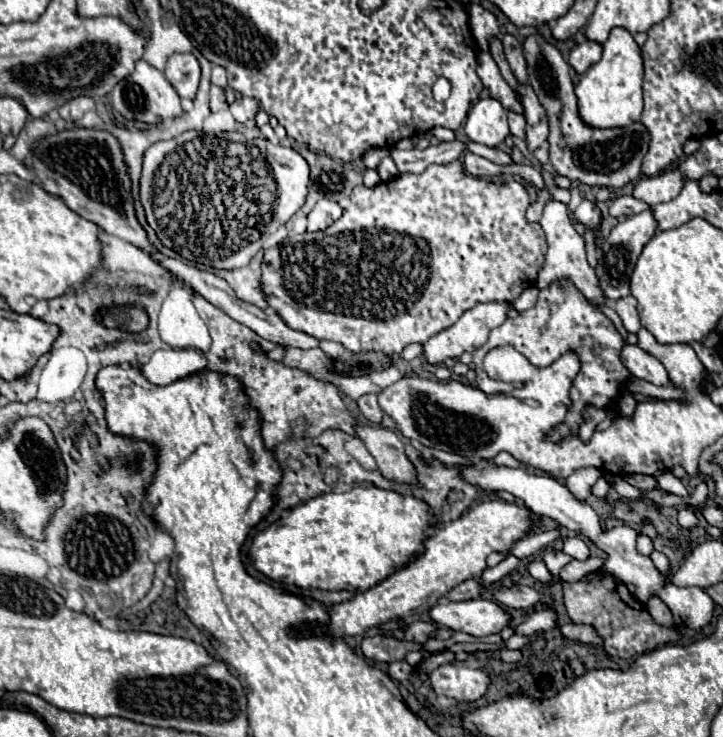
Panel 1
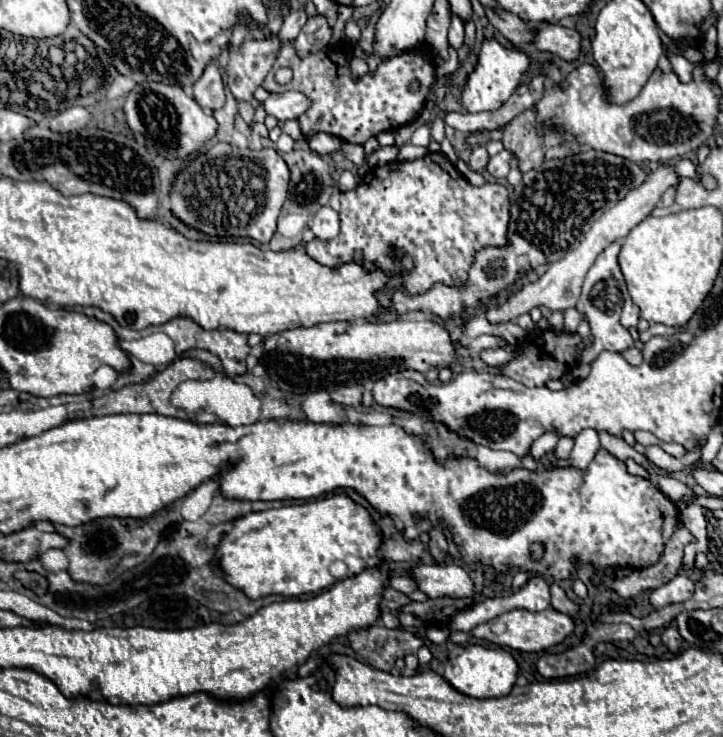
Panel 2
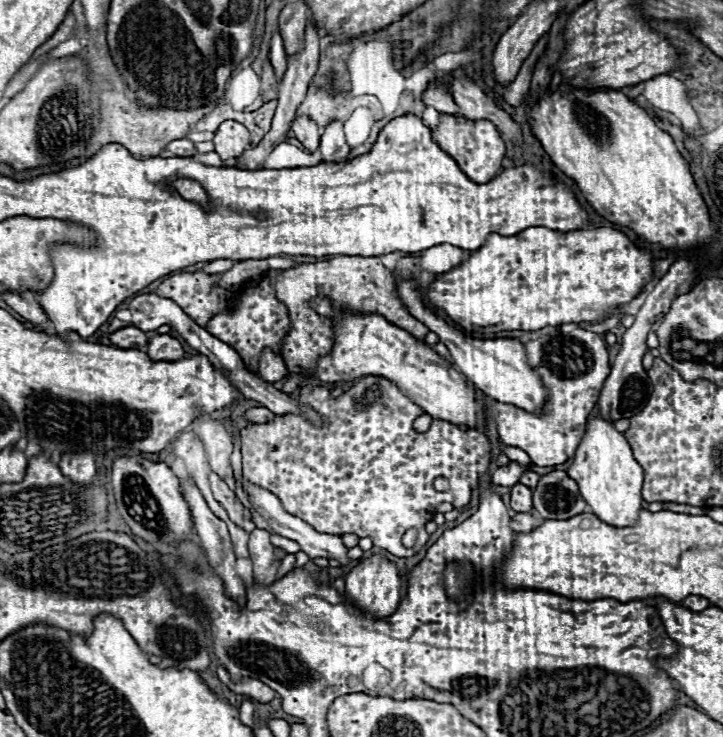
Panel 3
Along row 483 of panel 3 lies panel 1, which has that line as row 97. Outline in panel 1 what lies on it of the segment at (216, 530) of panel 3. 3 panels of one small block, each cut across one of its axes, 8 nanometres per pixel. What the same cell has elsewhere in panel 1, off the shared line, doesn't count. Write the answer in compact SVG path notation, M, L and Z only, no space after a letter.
M172 54L166 62L164 76L182 98L194 98L200 80L200 64L192 54Z

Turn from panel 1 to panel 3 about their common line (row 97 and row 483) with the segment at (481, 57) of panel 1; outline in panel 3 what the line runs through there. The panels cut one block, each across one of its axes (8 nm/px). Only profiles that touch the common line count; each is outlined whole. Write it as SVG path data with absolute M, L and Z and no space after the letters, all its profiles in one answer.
M510 462L508 466L500 466L492 472L492 484L494 486L504 486L510 488L514 484L518 484L518 478L528 470L530 466L520 466L516 462Z

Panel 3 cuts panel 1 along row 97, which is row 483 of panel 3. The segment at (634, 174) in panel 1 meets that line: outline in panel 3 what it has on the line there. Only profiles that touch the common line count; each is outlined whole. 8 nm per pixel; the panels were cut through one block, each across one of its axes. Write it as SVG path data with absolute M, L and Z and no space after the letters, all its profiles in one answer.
M554 470L540 476L532 492L532 508L546 520L568 520L582 514L586 502L576 482L566 472Z

